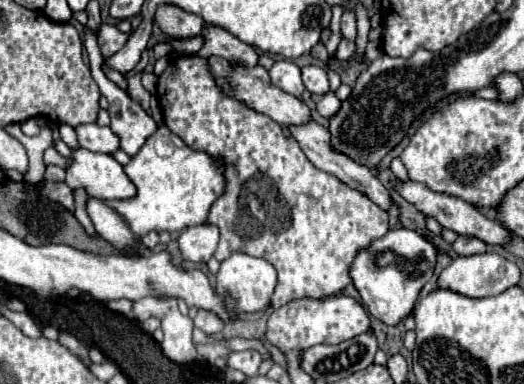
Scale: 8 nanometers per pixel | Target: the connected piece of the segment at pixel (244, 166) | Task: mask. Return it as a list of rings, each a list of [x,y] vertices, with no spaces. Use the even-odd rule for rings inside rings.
[[[176,57],[158,77],[156,97],[162,107],[164,125],[176,133],[190,149],[204,151],[224,165],[224,193],[212,203],[206,225],[216,225],[220,243],[214,257],[222,263],[234,251],[262,257],[278,271],[278,285],[272,295],[272,307],[278,309],[294,299],[324,299],[340,293],[348,283],[348,267],[356,253],[370,241],[388,233],[388,213],[376,207],[366,195],[350,189],[338,177],[316,169],[296,139],[286,137],[284,129],[264,113],[256,113],[238,99],[222,91],[202,57]]]

